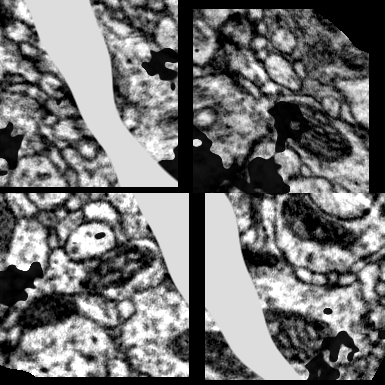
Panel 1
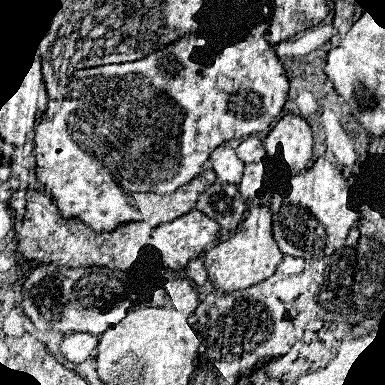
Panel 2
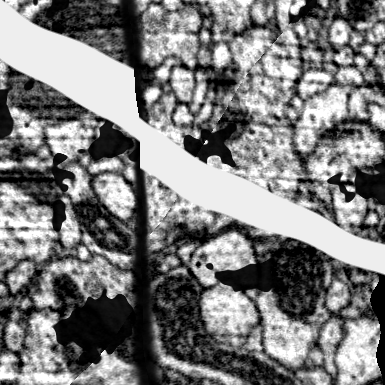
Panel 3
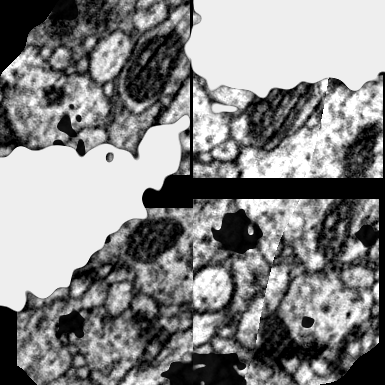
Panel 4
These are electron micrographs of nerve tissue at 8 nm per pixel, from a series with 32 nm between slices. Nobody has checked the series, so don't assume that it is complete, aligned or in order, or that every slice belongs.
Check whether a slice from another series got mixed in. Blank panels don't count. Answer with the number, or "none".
2

